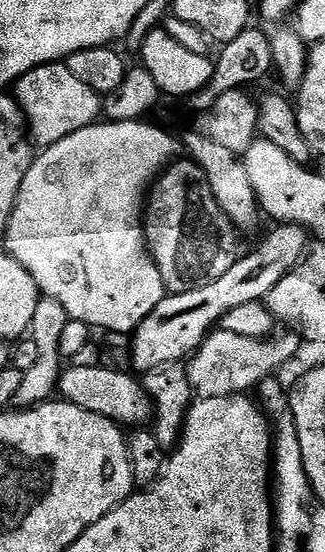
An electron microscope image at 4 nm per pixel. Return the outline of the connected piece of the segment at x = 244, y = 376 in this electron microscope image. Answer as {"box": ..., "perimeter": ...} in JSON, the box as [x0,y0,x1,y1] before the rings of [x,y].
{"box":[186,328,299,398],"perimeter":[[[216,328],[199,345],[193,357],[186,363],[187,378],[192,391],[199,398],[224,398],[230,394],[247,394],[254,391],[260,382],[268,381],[286,362],[299,354],[298,333],[276,333],[270,340],[237,336],[237,332],[225,332]]]}

